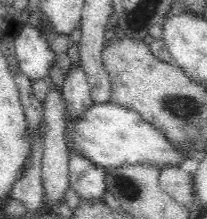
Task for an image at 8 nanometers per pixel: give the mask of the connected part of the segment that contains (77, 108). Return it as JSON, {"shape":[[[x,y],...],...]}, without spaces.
{"shape":[[[81,62],[70,63],[64,73],[62,95],[66,102],[67,113],[80,117],[93,103],[91,87]]]}

